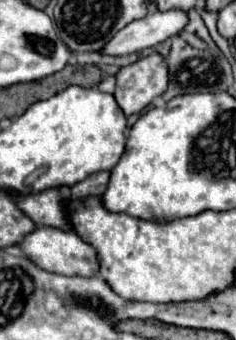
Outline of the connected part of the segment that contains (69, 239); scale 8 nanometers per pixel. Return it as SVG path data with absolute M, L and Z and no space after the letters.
M35 227L19 243L21 251L43 271L61 273L61 275L97 275L99 263L91 245L79 239L73 231L63 231L57 227Z

